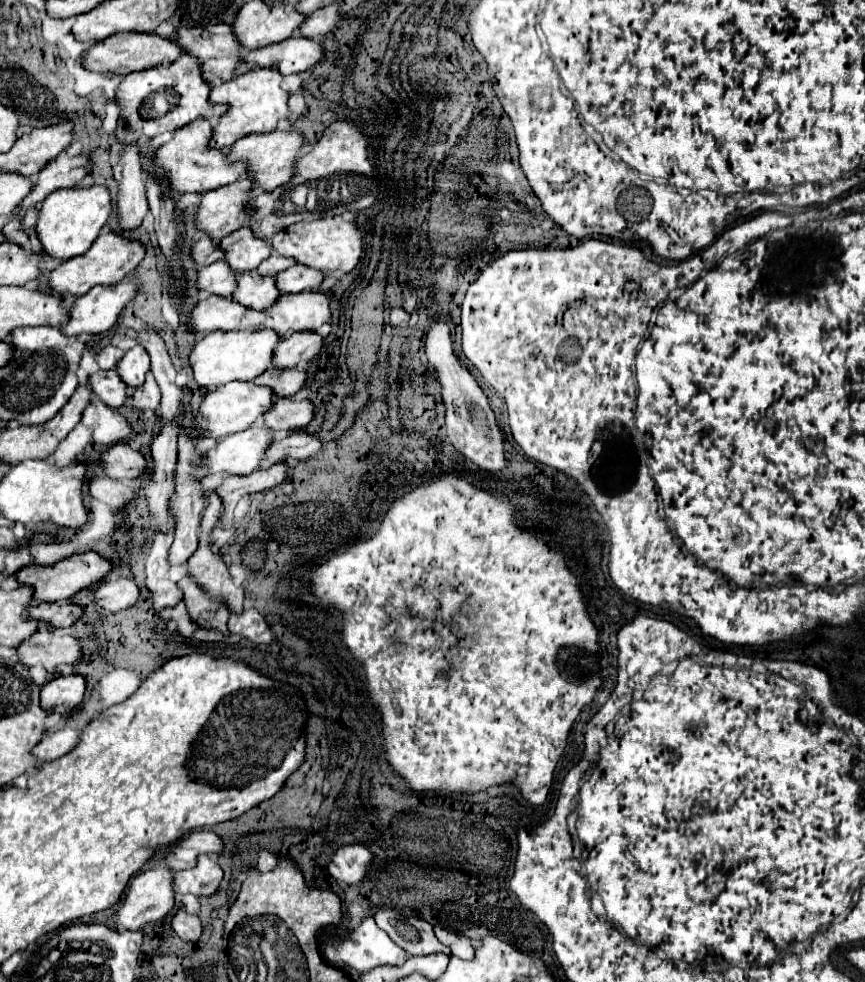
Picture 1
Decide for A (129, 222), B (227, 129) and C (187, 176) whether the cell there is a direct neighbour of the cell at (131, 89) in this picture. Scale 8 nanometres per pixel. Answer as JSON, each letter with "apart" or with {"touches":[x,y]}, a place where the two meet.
{"A":{"touches":[126,142]},"B":{"touches":[217,102]},"C":{"touches":[194,120]}}

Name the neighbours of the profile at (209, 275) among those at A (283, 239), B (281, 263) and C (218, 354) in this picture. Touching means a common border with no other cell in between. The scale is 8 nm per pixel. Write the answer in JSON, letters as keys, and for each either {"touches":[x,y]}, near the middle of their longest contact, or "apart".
{"A":"apart","B":"apart","C":"apart"}

